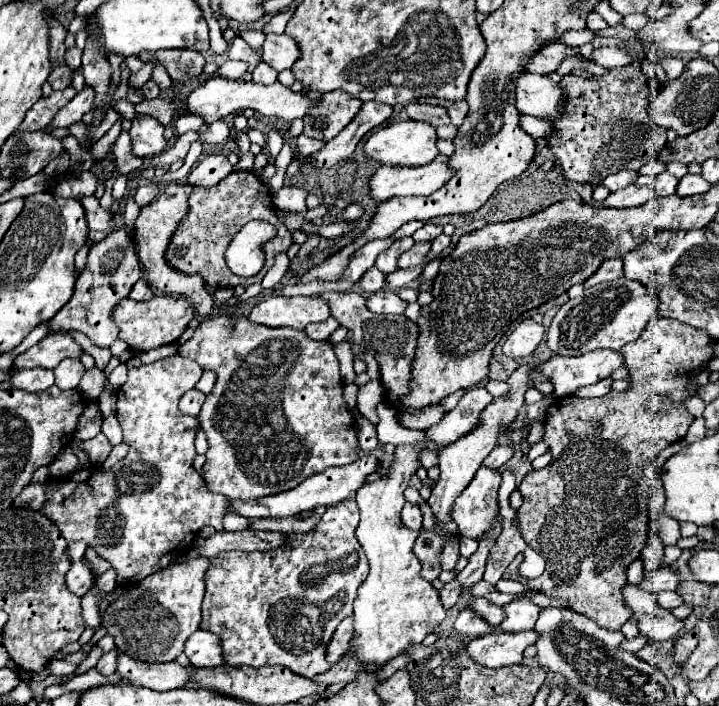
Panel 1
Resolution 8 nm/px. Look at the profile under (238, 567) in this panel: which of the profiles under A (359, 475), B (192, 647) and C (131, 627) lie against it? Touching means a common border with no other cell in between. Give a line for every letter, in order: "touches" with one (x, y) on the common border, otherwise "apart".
A: touches (339, 502)
B: touches (219, 638)
C: touches (204, 592)

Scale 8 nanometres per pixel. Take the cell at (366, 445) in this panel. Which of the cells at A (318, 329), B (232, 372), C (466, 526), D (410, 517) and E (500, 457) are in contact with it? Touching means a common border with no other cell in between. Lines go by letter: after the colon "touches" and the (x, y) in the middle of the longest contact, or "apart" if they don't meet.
A: apart
B: touches (355, 434)
C: apart
D: apart
E: apart

